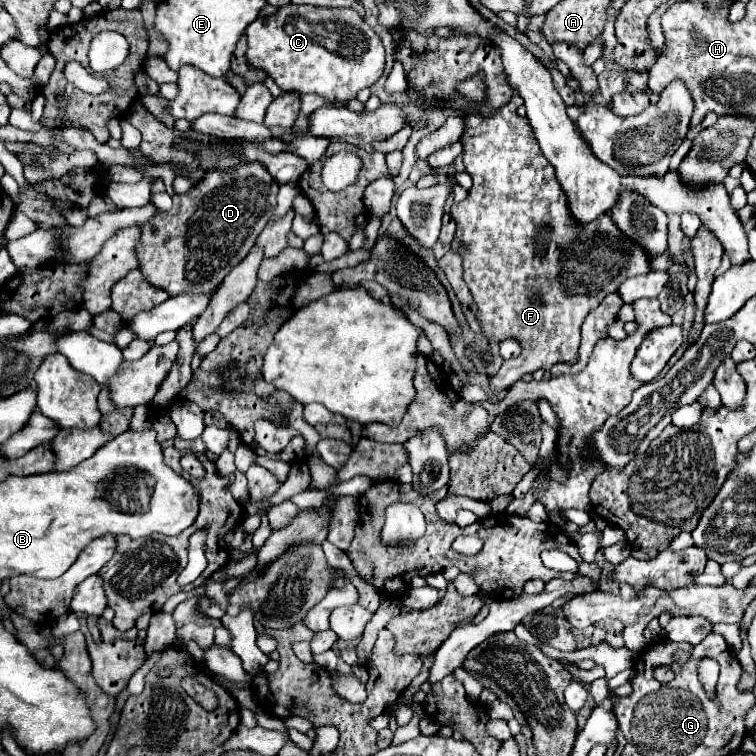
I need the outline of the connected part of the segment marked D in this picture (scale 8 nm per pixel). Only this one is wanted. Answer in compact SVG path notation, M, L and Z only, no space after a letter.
M260 163L238 165L230 171L212 169L204 175L204 179L184 195L174 195L174 207L170 211L160 211L152 221L144 223L142 239L138 243L138 259L140 271L148 283L170 291L170 295L184 291L210 291L220 285L224 275L232 271L252 249L256 237L266 227L274 207L276 207L278 185L270 177L270 173Z

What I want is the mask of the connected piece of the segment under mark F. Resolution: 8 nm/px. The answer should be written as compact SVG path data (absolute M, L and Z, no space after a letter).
M514 103L504 105L492 117L464 115L462 119L466 125L460 137L464 145L462 159L474 185L468 191L468 199L454 205L450 213L458 223L454 241L460 243L462 239L468 247L468 255L464 255L464 281L474 295L482 333L489 342L498 344L506 337L514 337L522 343L522 353L516 359L504 361L492 377L492 387L502 391L514 385L524 373L536 369L548 371L556 363L576 363L580 325L586 315L628 277L652 271L652 257L644 247L632 243L632 239L624 239L606 213L584 227L572 219L572 213L568 213L568 197L556 179L556 171L542 155L528 119L516 113Z

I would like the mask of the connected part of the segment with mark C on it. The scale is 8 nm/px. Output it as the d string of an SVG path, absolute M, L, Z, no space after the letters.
M284 5L280 7L274 15L270 17L258 17L248 29L246 29L246 35L248 35L248 63L258 67L258 69L264 69L274 81L276 85L282 89L282 91L300 91L300 93L314 93L326 101L332 101L334 105L340 105L344 107L350 99L356 99L358 91L364 89L364 87L370 87L378 81L378 77L382 75L382 69L384 69L384 45L380 41L380 37L366 25L364 19L360 19L360 15L354 11L354 9L332 9L332 7L312 7L312 5Z

